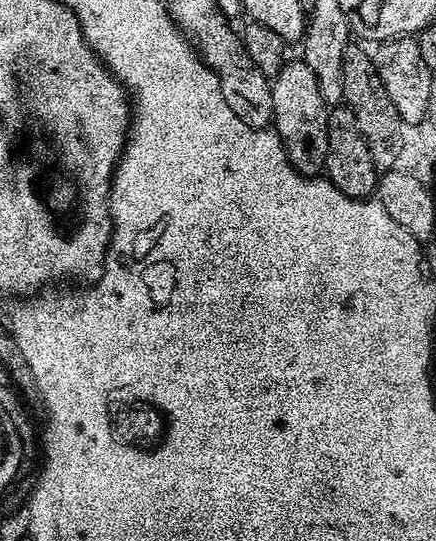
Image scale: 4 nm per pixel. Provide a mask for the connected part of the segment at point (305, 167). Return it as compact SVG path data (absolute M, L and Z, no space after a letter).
M287 61L280 69L280 73L273 76L270 84L272 109L274 110L272 127L278 132L280 141L286 150L286 156L290 158L290 163L294 168L302 175L314 177L326 166L328 104L320 93L320 85L314 76L315 68L309 62L306 63Z

